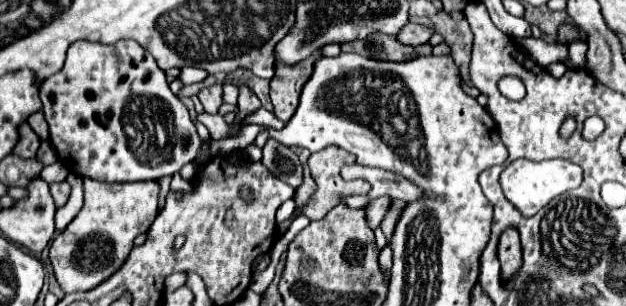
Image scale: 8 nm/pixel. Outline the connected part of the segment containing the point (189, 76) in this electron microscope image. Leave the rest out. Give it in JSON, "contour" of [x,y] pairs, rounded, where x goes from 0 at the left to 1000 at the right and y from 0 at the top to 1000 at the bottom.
{"contour":[[[297,216],[291,222],[291,242],[288,242],[291,268],[294,275],[313,275],[313,268],[323,268],[332,255],[332,235],[323,229],[323,222],[310,222],[310,216]]]}

